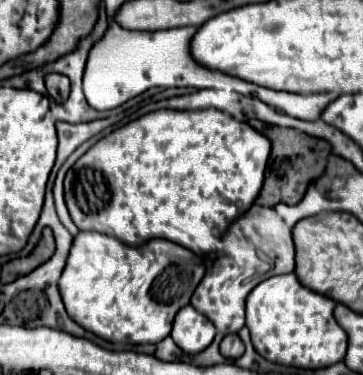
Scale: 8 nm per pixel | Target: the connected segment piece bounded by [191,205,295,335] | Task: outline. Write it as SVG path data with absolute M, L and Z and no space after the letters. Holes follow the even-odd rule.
M253 205L249 207L249 213L237 217L237 221L229 225L227 233L223 235L223 251L224 254L216 255L219 257L201 279L201 285L197 285L191 305L203 313L219 333L229 335L237 333L245 325L245 297L249 291L273 275L291 273L295 269L295 249L291 229L283 223L275 209ZM259 251L267 259L261 259ZM220 256L225 261L219 261Z

